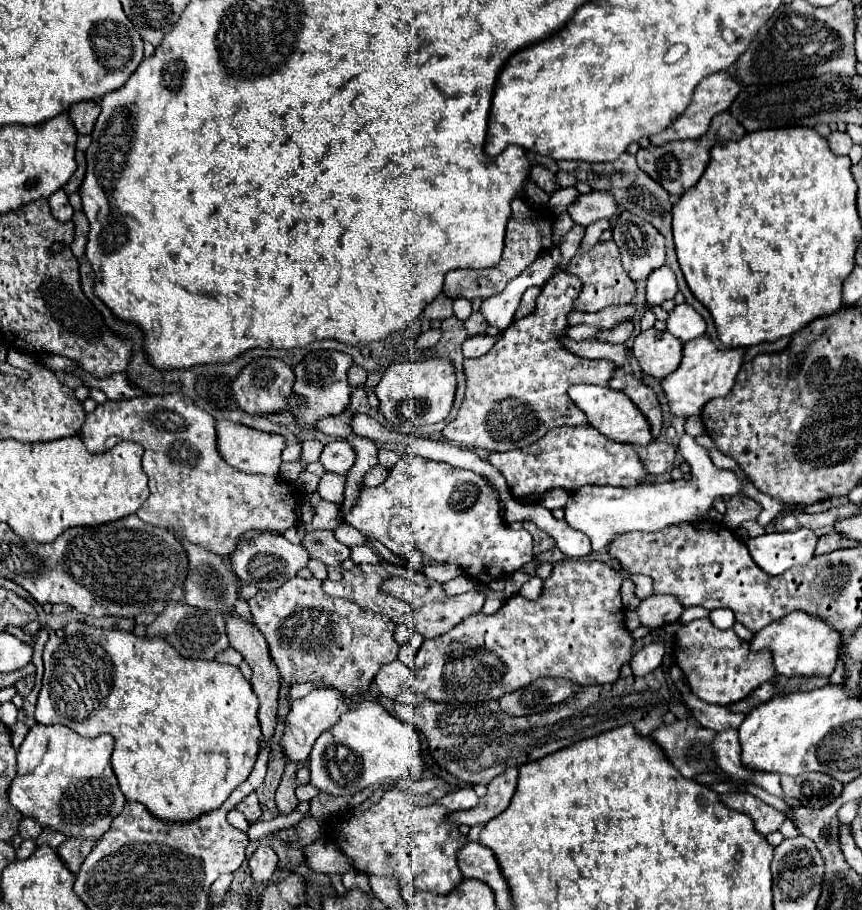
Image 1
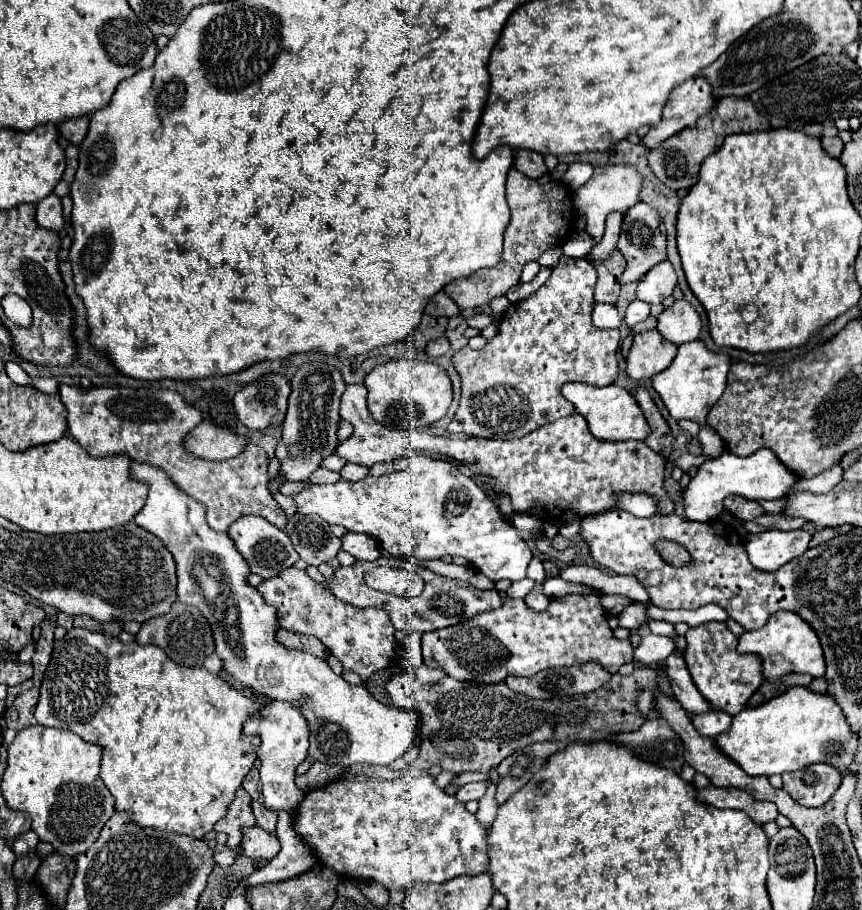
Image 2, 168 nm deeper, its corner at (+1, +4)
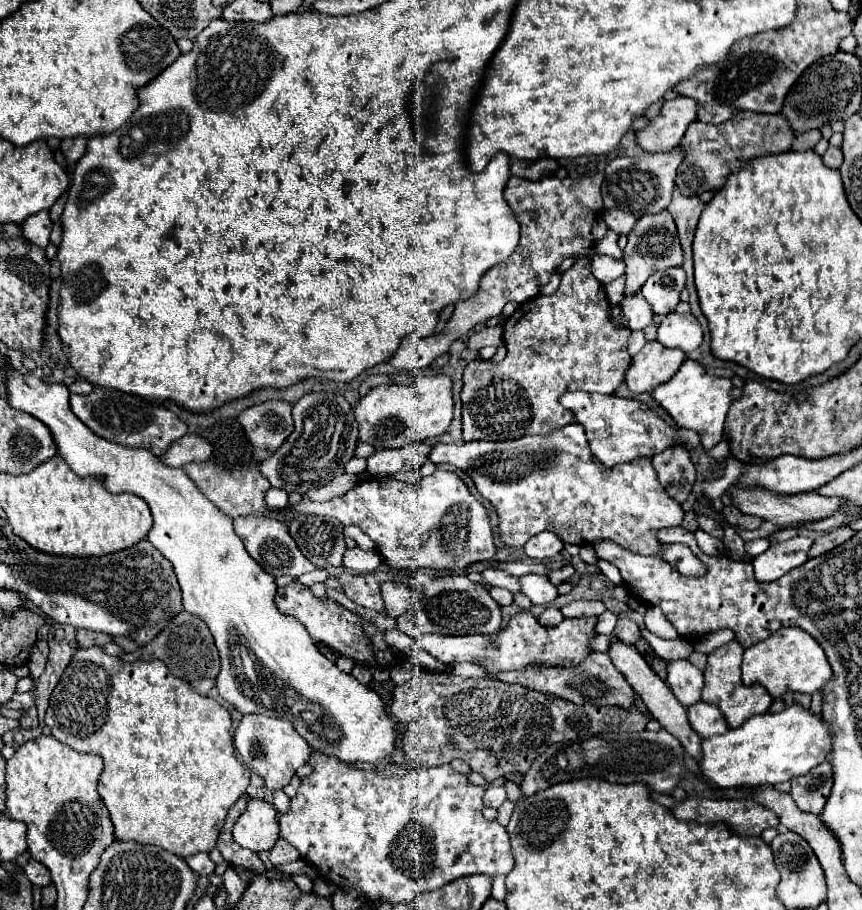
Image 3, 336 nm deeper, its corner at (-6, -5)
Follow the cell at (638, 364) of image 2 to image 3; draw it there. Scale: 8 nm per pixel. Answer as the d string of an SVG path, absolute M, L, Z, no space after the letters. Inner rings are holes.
M647 342L643 350L633 356L629 370L625 372L625 382L631 392L651 392L659 384L667 382L683 364L685 354L665 348L661 342Z

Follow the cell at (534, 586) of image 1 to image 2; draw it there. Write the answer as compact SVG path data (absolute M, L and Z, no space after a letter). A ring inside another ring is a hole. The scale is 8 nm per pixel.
M536 583L534 591L528 593L528 595L524 597L524 601L526 601L526 605L528 605L530 609L534 609L534 611L546 611L546 607L548 607L548 603L550 603L550 599L542 593L542 585L540 585L540 583Z

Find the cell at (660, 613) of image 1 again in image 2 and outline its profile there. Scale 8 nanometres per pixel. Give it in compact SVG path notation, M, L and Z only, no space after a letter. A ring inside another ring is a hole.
M632 603L618 615L618 623L624 629L638 629L644 621L646 621L646 615L644 615L642 603Z

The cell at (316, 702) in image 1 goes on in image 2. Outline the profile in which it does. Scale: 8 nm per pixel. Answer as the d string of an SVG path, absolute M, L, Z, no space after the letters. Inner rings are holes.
M272 701L270 705L264 705L260 711L252 713L246 719L244 735L260 737L260 745L256 747L256 755L260 761L260 781L262 781L262 795L266 807L280 811L286 809L292 813L296 805L304 799L304 793L294 783L296 767L306 759L308 755L308 721L300 713L298 707L286 701Z

